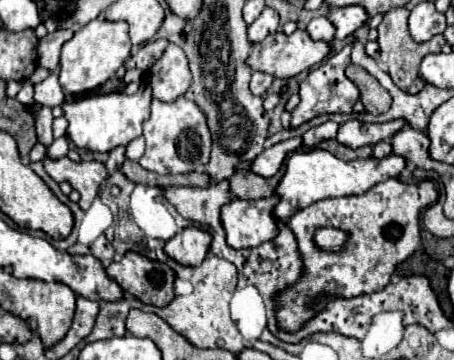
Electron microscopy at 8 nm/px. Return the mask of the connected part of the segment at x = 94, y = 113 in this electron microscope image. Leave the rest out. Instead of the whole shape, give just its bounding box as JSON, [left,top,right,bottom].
[63,83,151,153]

